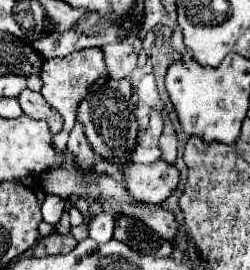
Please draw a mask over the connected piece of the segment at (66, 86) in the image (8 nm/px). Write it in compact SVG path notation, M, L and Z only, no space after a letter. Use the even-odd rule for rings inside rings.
M81 49L81 51L75 51L75 53L69 53L67 57L55 57L55 59L49 59L45 61L43 65L43 75L41 75L41 81L43 81L43 89L41 89L41 95L63 115L65 119L65 127L63 131L53 137L53 147L62 152L67 147L67 141L69 137L69 131L75 123L75 113L77 113L77 105L89 95L91 89L97 89L101 85L107 83L107 71L105 71L105 61L103 61L103 53L101 49Z

